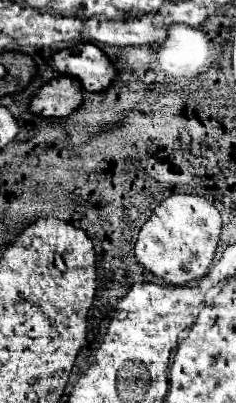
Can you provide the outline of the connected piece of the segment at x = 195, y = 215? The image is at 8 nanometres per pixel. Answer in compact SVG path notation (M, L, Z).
M172 193L154 209L150 219L142 225L134 247L136 259L146 271L154 273L168 285L184 285L202 279L212 263L220 227L220 213L206 197Z

